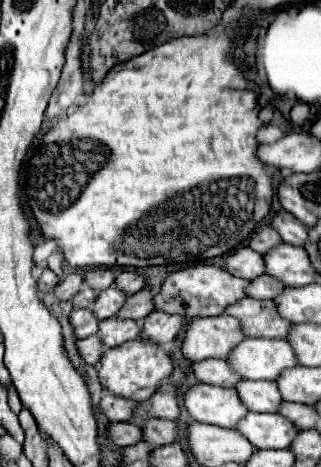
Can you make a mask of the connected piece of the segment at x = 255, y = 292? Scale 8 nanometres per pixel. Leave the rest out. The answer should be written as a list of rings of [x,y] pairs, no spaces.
[[[260,275],[250,281],[250,285],[246,287],[246,295],[252,299],[274,299],[274,295],[278,295],[278,291],[282,289],[284,285],[276,279],[270,279],[270,275]]]

